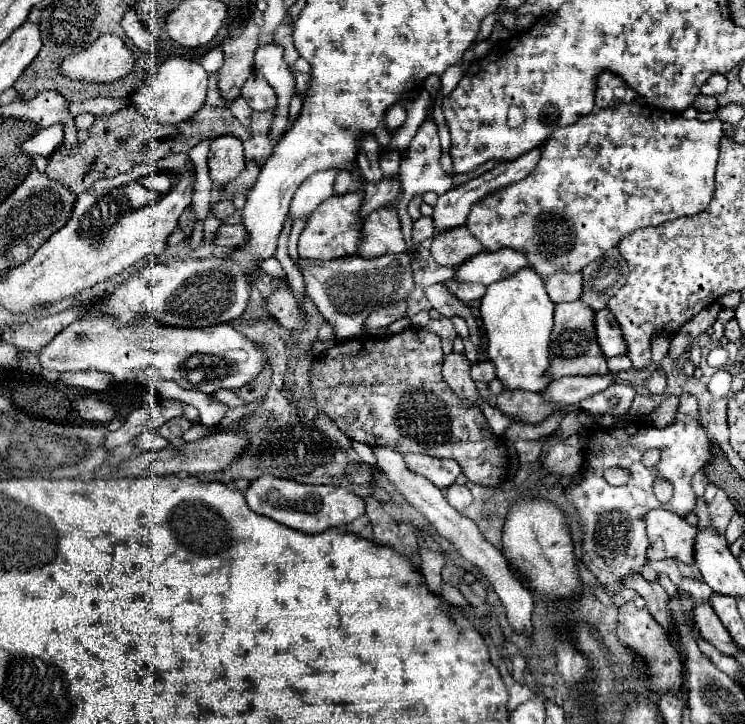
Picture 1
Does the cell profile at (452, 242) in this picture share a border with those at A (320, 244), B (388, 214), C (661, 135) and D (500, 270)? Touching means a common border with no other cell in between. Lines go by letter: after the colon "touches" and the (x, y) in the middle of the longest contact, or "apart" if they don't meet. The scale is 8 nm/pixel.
A: apart
B: apart
C: touches (476, 239)
D: touches (469, 258)

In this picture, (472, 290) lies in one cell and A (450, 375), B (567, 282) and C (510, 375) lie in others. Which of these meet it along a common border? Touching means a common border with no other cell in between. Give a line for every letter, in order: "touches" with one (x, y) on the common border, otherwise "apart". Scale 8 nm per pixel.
A: apart
B: apart
C: touches (484, 294)

